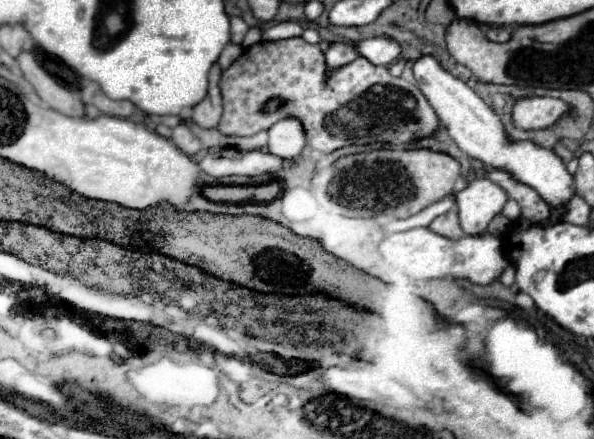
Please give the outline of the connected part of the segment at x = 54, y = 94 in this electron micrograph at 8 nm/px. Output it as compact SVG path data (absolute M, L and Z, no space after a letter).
M21 52L17 56L17 62L23 70L23 76L31 82L31 86L35 88L37 96L53 110L57 110L59 114L71 116L71 118L83 118L85 116L85 104L81 102L81 98L71 92L69 88L57 84L47 70L37 62L33 52Z

